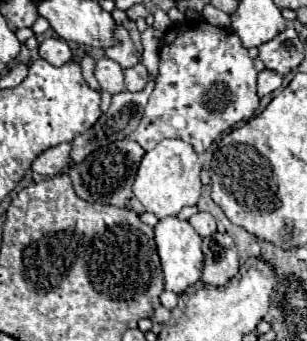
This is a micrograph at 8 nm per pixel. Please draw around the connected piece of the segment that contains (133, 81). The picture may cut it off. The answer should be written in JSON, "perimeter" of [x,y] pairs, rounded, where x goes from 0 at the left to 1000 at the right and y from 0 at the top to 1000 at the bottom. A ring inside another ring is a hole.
{"perimeter":[[[459,182],[446,194],[427,194],[407,205],[407,246],[414,246],[420,270],[466,264],[479,252],[479,235],[485,235],[485,211]]]}

